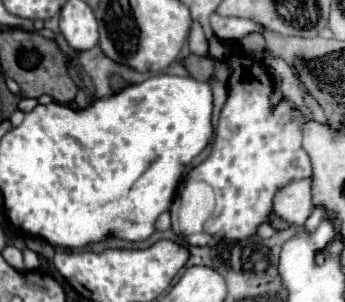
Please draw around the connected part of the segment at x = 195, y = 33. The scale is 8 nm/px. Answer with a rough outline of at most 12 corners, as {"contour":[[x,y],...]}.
{"contour":[[196,20],[190,28],[188,46],[192,54],[208,54],[204,30]]}

